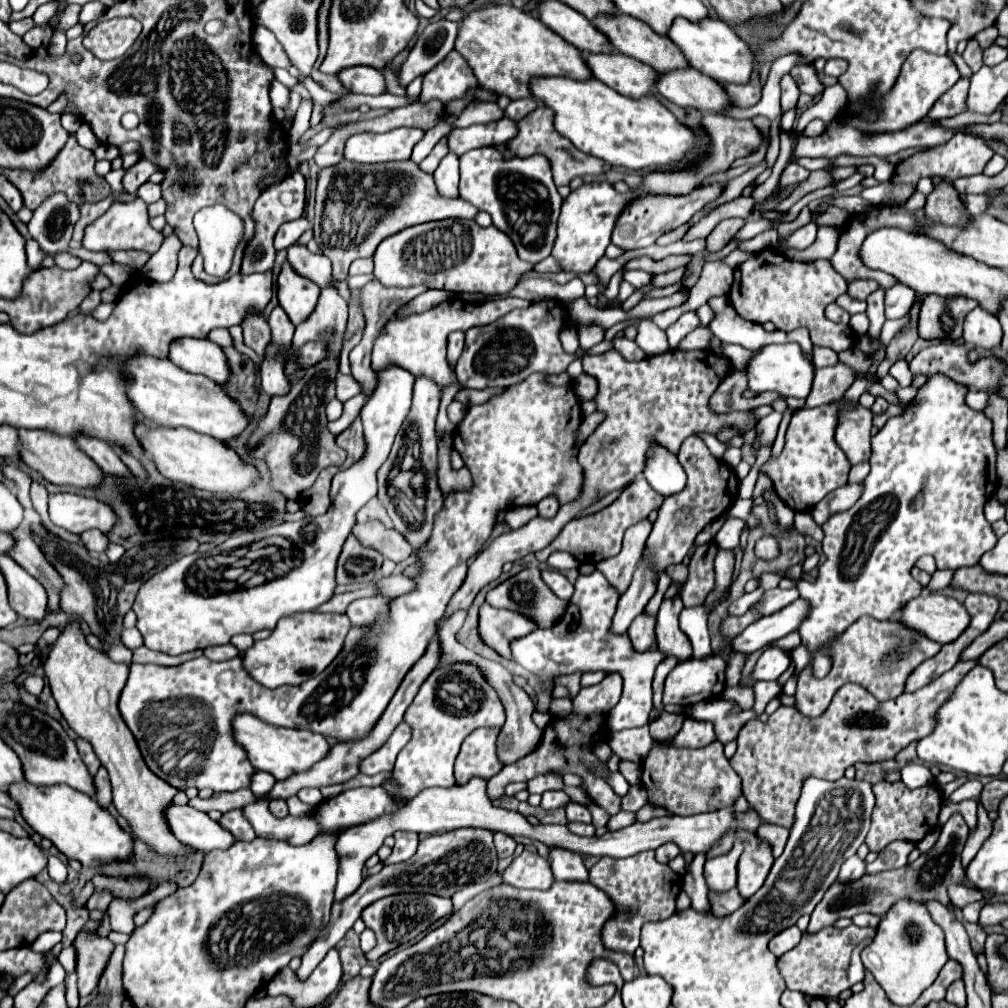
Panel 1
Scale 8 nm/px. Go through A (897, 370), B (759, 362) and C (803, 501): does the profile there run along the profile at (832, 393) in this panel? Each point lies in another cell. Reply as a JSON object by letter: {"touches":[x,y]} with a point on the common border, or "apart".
{"A":"apart","B":{"touches":[811,385]},"C":{"touches":[819,405]}}

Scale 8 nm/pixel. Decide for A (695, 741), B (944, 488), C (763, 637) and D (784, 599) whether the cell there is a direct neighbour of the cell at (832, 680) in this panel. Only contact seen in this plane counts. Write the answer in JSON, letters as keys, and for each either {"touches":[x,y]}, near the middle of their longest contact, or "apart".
{"A":"apart","B":{"touches":[837,639]},"C":"apart","D":"apart"}

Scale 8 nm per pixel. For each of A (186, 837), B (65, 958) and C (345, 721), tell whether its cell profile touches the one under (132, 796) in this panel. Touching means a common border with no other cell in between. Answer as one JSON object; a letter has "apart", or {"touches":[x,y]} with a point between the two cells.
{"A":{"touches":[171,831]},"B":"apart","C":{"touches":[136,740]}}

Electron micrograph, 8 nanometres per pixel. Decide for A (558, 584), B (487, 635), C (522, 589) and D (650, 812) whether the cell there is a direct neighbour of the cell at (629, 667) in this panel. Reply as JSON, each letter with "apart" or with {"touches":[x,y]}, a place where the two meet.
{"A":{"touches":[572,593]},"B":{"touches":[517,639]},"C":{"touches":[557,621]},"D":"apart"}

